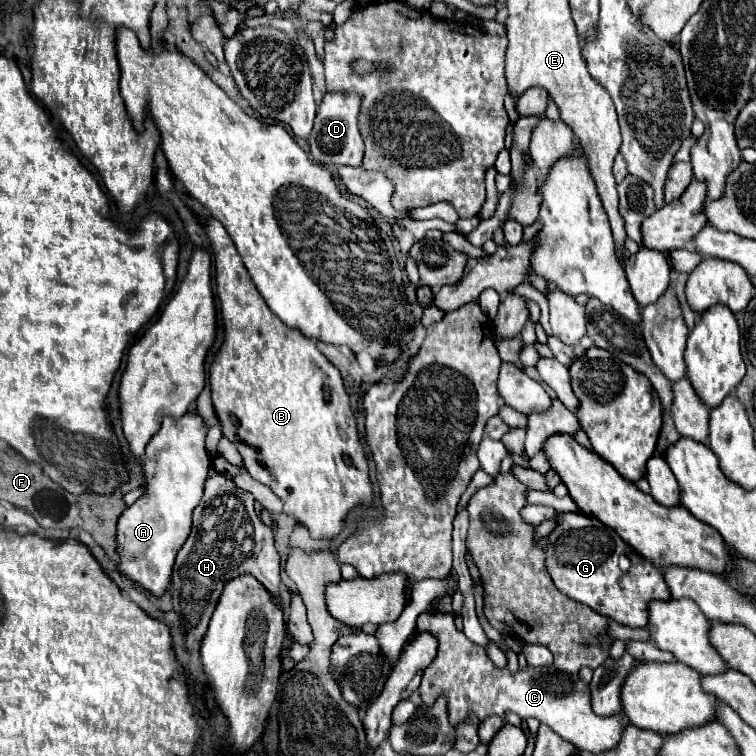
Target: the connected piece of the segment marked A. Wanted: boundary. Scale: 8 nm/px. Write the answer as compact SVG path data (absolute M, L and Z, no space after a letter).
M187 412L179 420L165 418L161 430L147 444L141 462L145 494L127 506L117 522L119 570L155 598L161 598L171 584L175 556L191 532L191 514L205 490L211 468L205 434L207 428L197 412Z

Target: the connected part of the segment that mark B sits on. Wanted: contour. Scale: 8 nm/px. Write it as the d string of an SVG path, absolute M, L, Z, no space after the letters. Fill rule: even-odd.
M209 216L205 232L215 256L215 286L223 318L223 344L215 352L209 368L211 400L221 432L237 446L245 470L261 484L267 484L285 502L283 512L293 514L297 522L305 524L313 538L333 538L339 534L345 514L359 502L371 504L373 498L369 466L363 446L359 444L357 424L343 388L343 378L311 338L301 336L301 332L283 324L269 310L225 228Z

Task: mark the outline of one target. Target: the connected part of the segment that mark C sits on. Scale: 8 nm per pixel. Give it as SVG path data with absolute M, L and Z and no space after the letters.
M423 612L417 618L415 632L429 632L437 638L439 648L435 660L423 670L423 680L419 686L421 706L433 706L439 696L447 698L449 722L453 728L463 724L471 714L483 722L489 716L499 716L505 720L507 712L515 712L521 720L537 718L541 724L559 732L563 740L569 740L575 748L587 752L603 752L613 748L619 742L621 728L629 724L629 720L621 714L601 718L593 714L589 706L589 686L577 676L569 672L561 672L555 666L551 668L535 668L525 666L515 674L505 668L495 668L485 654L485 648L471 642L463 630L457 630L453 614L443 612Z

